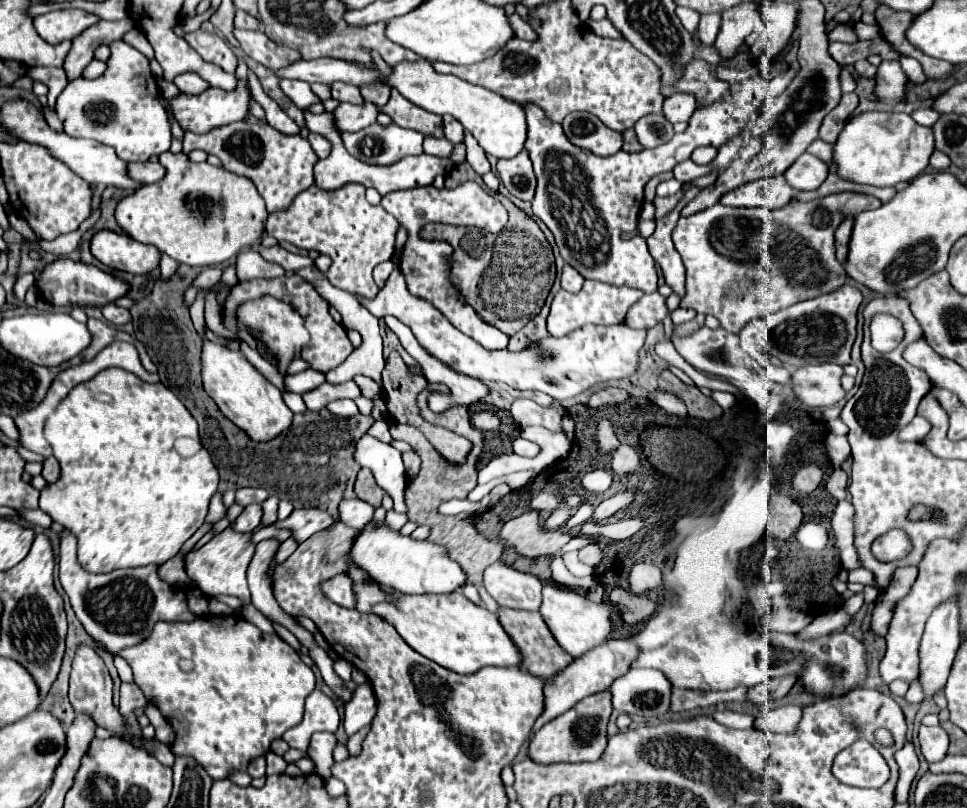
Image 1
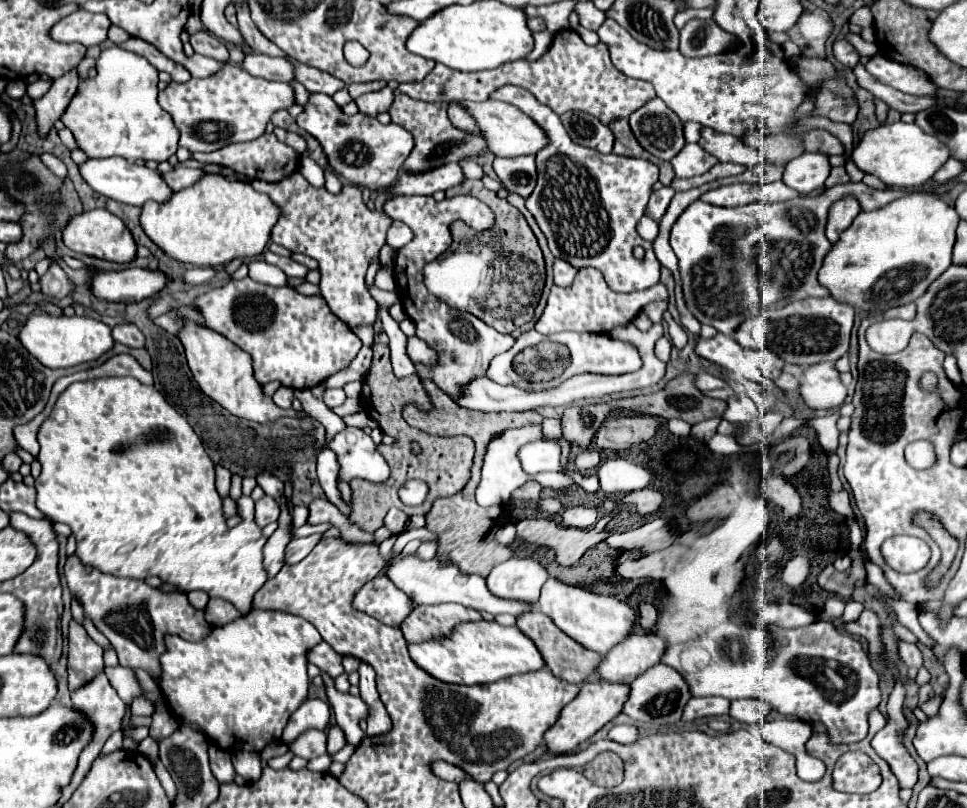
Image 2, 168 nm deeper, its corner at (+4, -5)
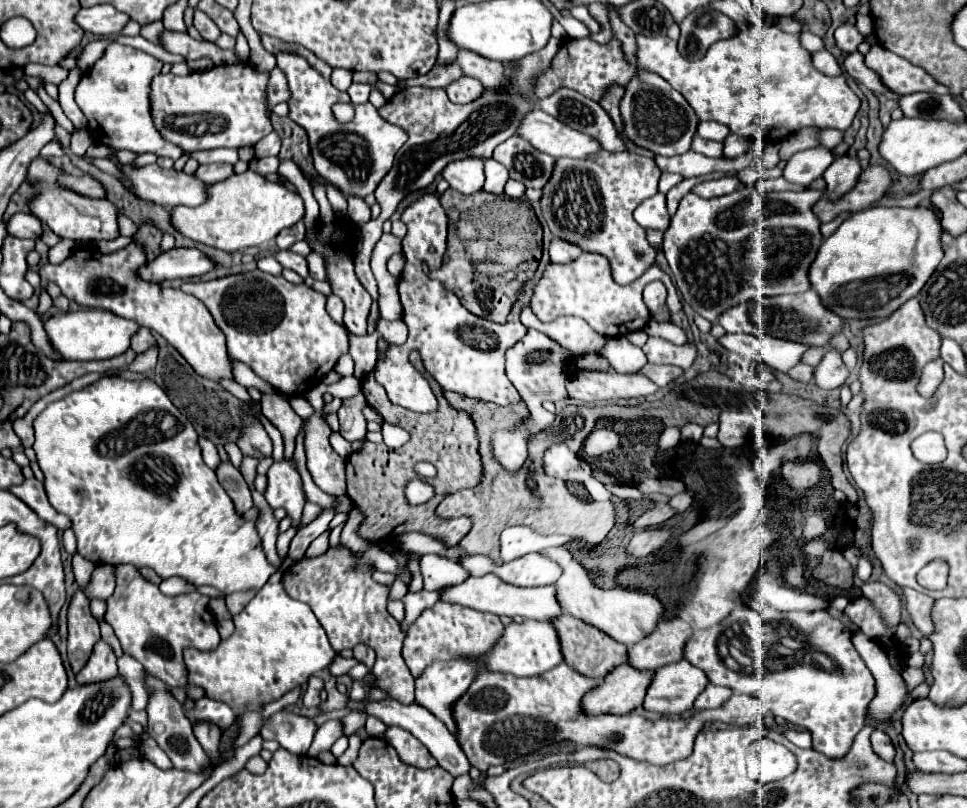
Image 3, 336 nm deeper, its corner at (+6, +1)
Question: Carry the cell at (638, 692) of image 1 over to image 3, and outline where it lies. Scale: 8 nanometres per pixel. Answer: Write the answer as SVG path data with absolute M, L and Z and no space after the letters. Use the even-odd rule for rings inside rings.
M687 660L665 664L653 670L653 680L647 688L643 708L661 716L683 714L693 708L695 698L707 686L707 676Z

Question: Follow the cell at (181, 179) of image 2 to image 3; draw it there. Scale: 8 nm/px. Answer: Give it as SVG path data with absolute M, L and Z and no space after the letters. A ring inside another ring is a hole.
M205 164L205 166L199 166L195 170L195 176L199 180L205 180L205 184L221 182L221 180L229 178L231 174L233 174L233 166L231 164Z

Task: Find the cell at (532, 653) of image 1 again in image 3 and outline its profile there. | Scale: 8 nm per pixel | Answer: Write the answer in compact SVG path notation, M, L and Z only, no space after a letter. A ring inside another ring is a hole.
M567 614L557 616L557 620L551 620L551 624L557 628L557 636L561 636L561 654L565 656L565 664L573 666L573 670L581 672L583 676L601 678L607 672L611 672L615 666L627 662L627 648L609 638L607 634L599 632L597 628Z

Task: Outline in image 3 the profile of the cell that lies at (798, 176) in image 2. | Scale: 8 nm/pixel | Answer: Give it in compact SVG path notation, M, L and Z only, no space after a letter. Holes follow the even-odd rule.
M825 146L797 152L787 160L783 178L799 186L809 186L813 180L821 178L821 174L831 166L833 160L835 156Z

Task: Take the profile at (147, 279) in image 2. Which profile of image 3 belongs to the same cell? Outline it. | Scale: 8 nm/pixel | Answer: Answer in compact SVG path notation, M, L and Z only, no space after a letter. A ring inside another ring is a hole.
M173 248L169 252L159 254L155 260L147 262L137 270L137 276L145 282L163 284L165 280L175 278L191 278L201 276L213 268L213 262L203 256L199 250L191 248Z

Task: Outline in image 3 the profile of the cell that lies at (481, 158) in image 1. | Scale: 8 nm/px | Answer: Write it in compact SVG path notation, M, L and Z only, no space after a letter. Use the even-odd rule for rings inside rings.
M507 180L505 190L503 190L503 194L509 196L509 198L521 198L523 192L525 192L525 186L519 184L519 182L515 182L515 180Z

